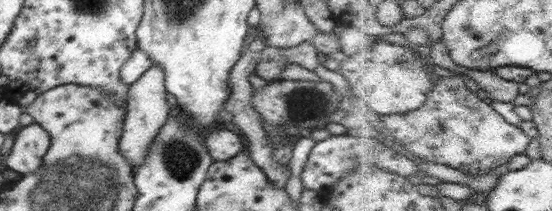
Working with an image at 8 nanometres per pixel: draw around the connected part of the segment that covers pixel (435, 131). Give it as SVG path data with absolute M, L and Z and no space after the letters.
M463 75L441 77L431 90L426 105L420 109L377 120L383 121L388 131L400 131L381 135L387 141L399 141L409 151L428 162L446 164L474 176L480 171L492 171L500 165L510 163L516 155L525 154L533 141L522 127L508 123L504 115L500 115L492 107L491 99L478 97L478 92L466 85Z

